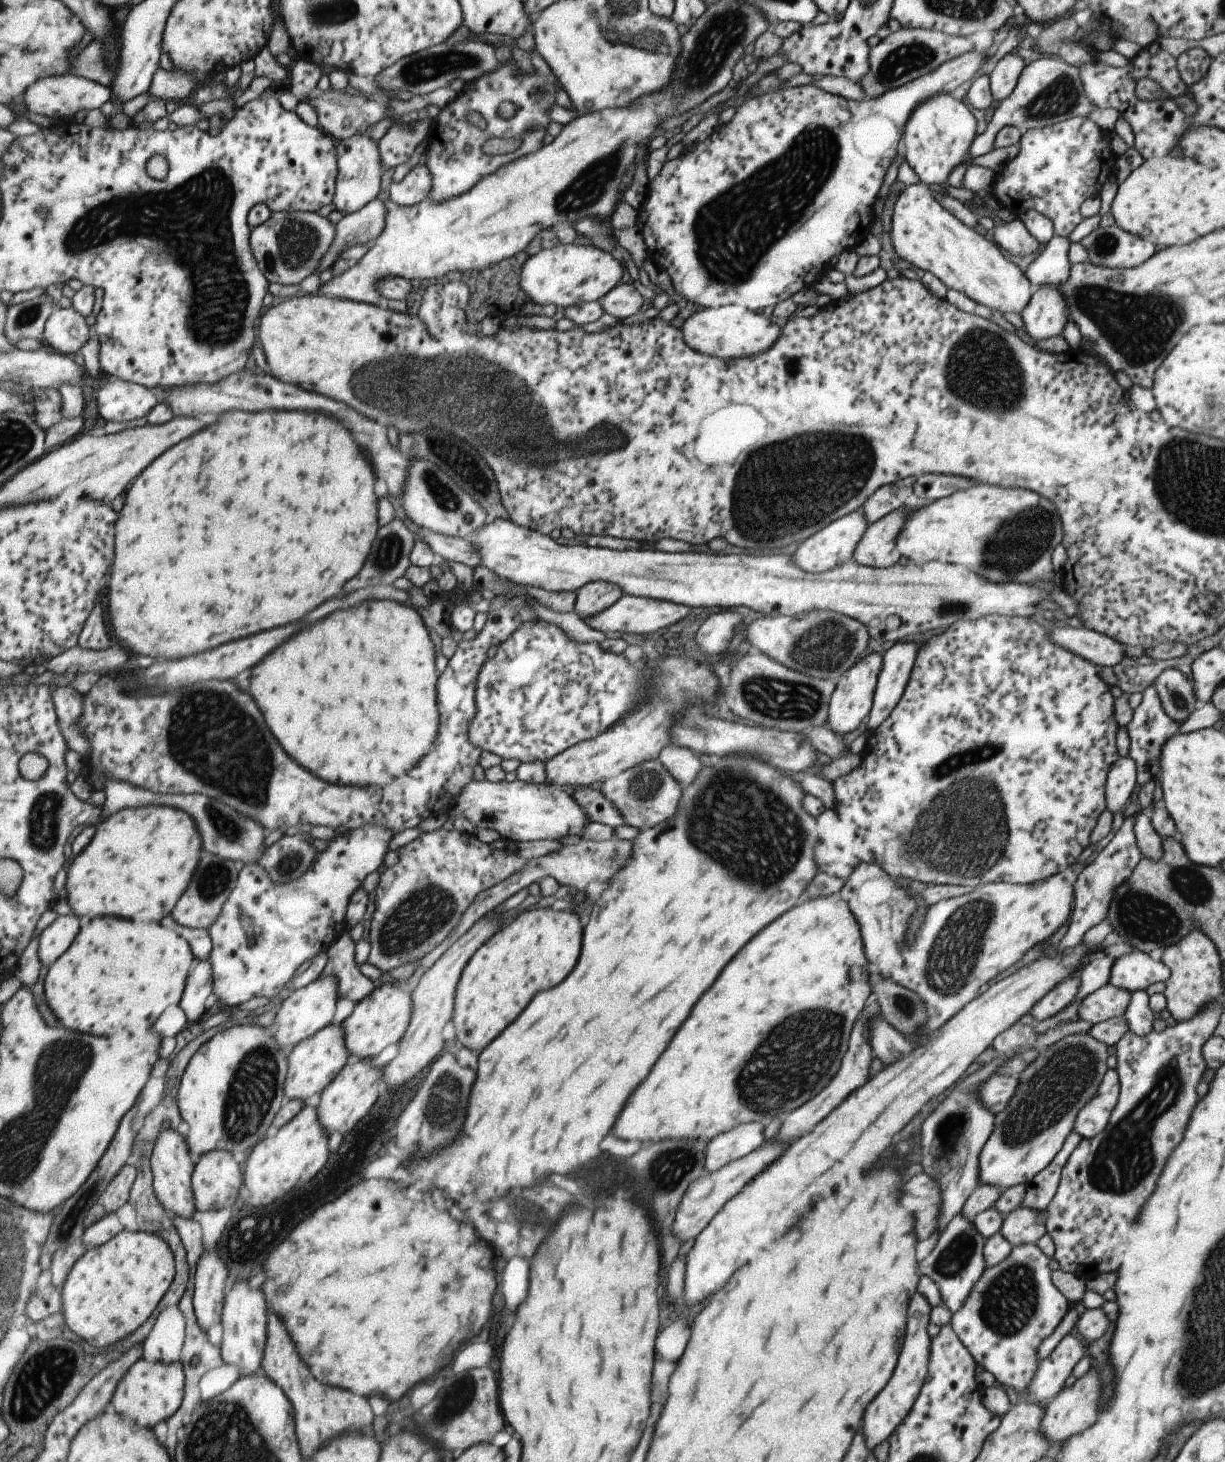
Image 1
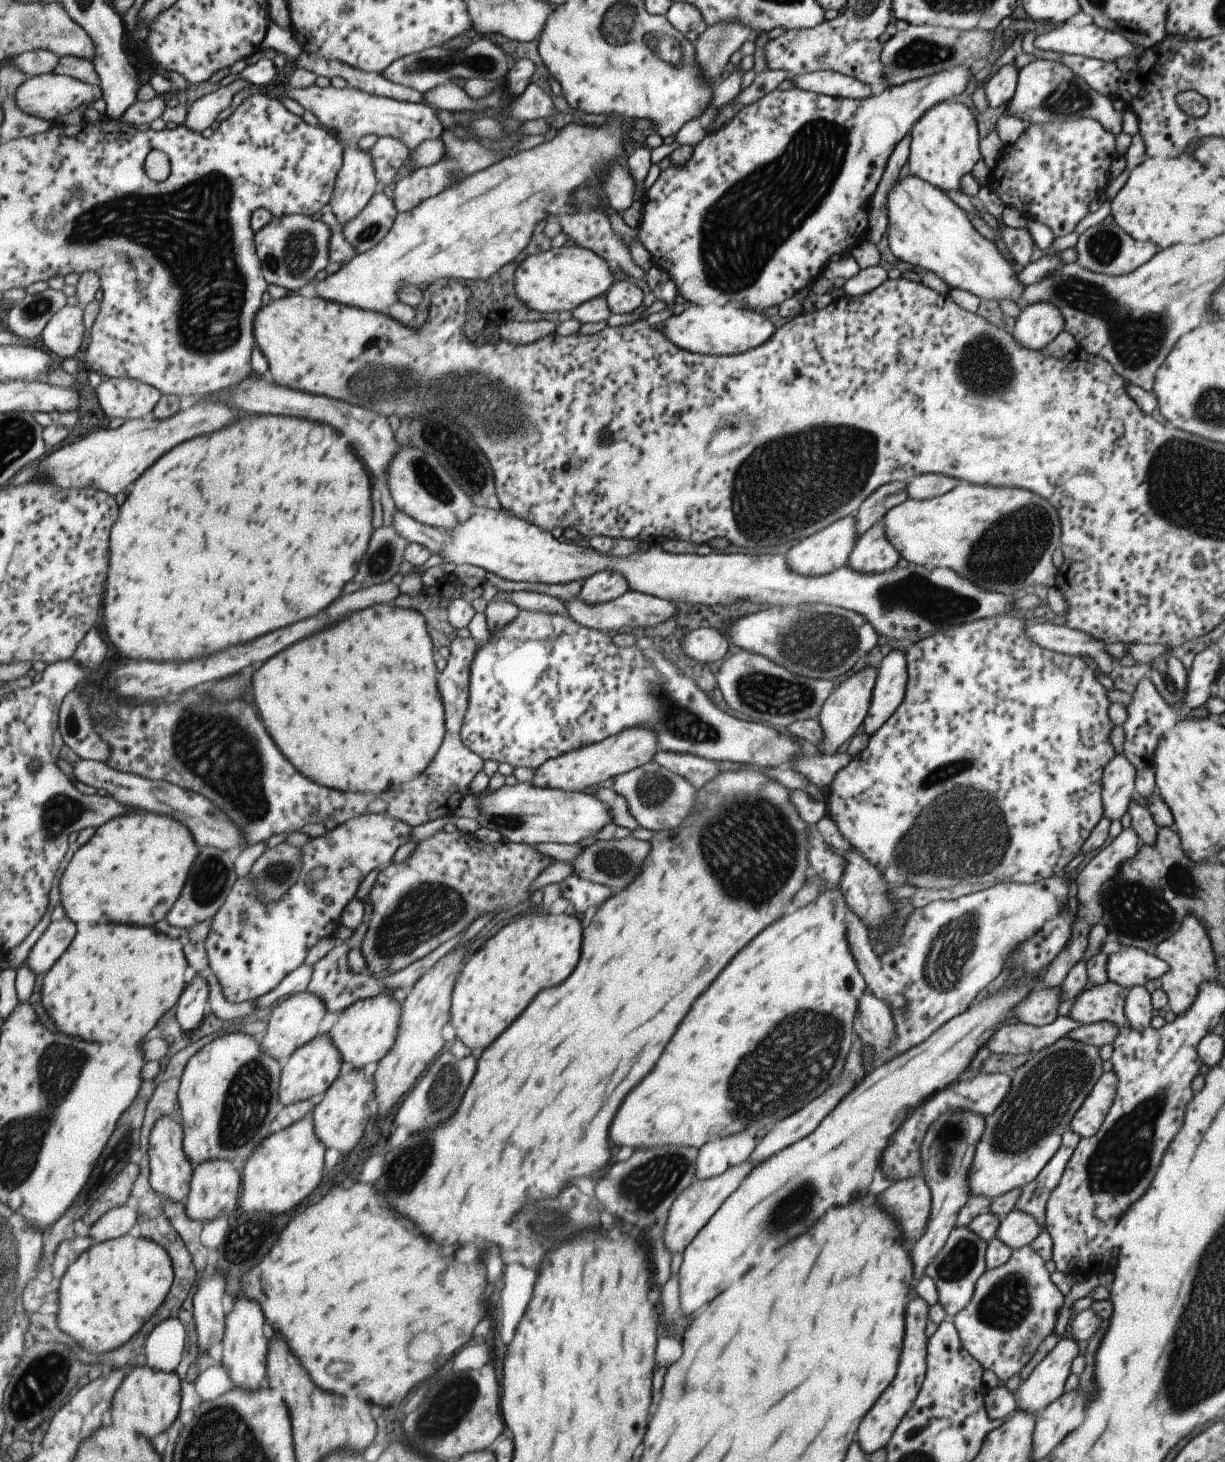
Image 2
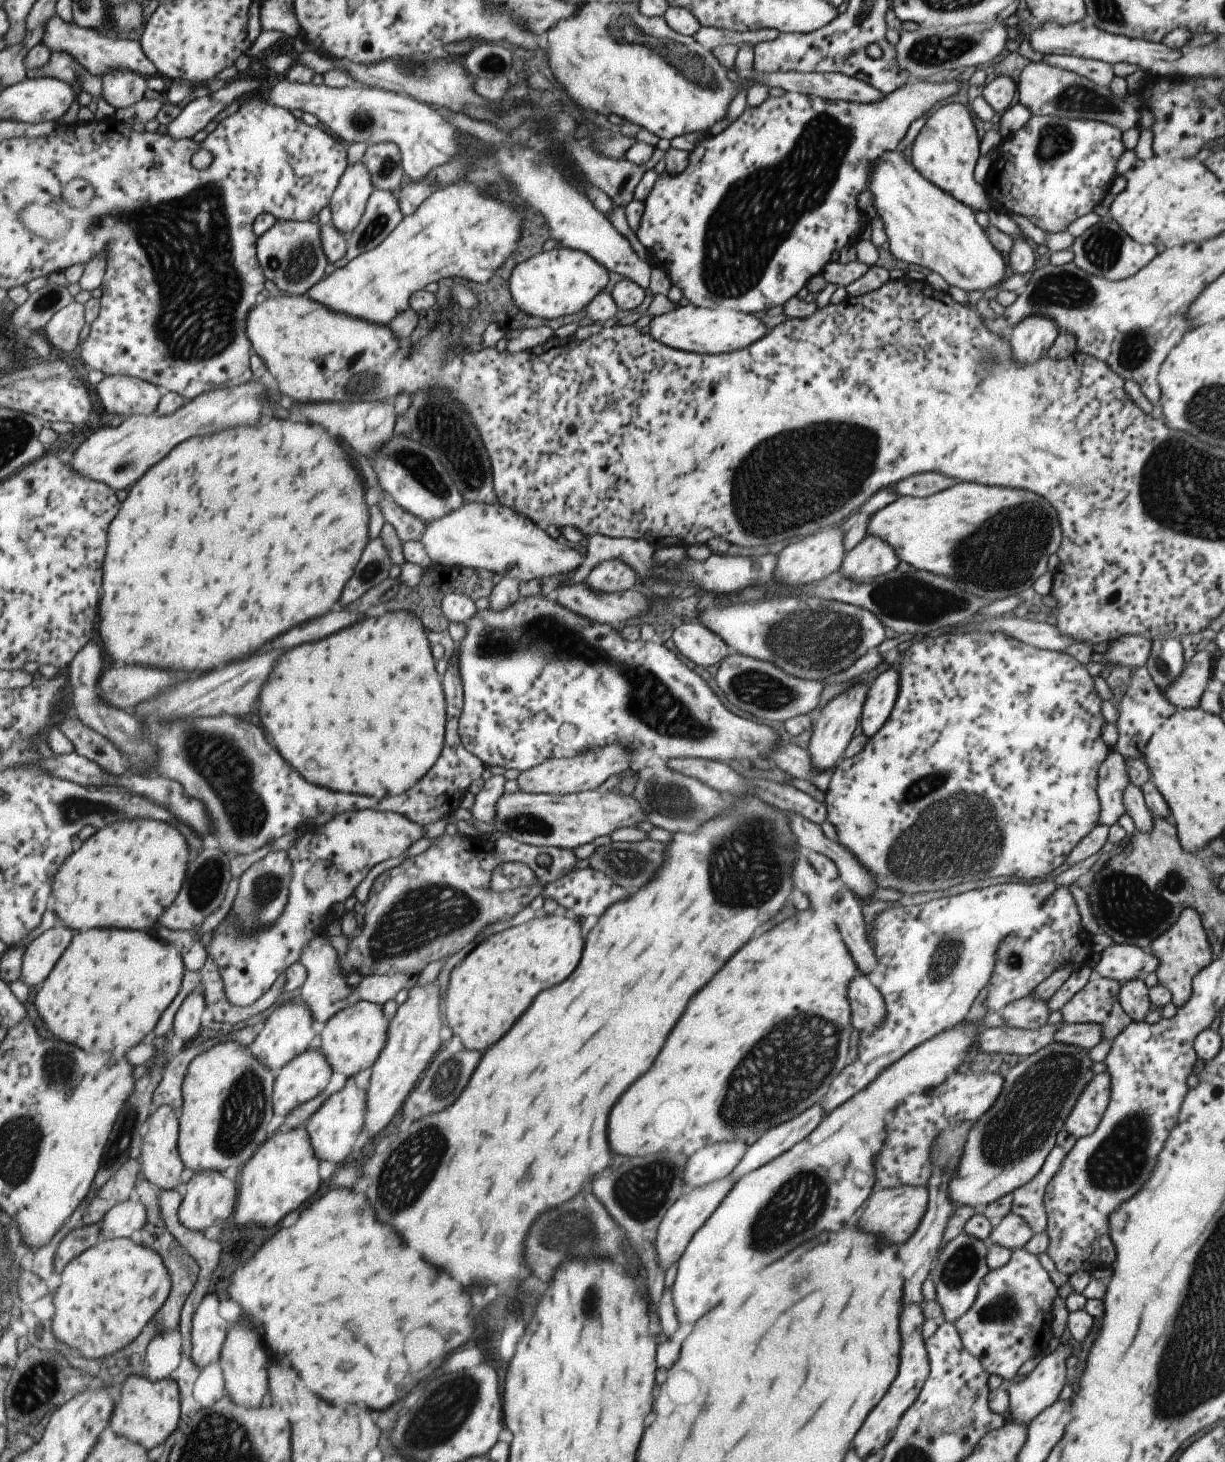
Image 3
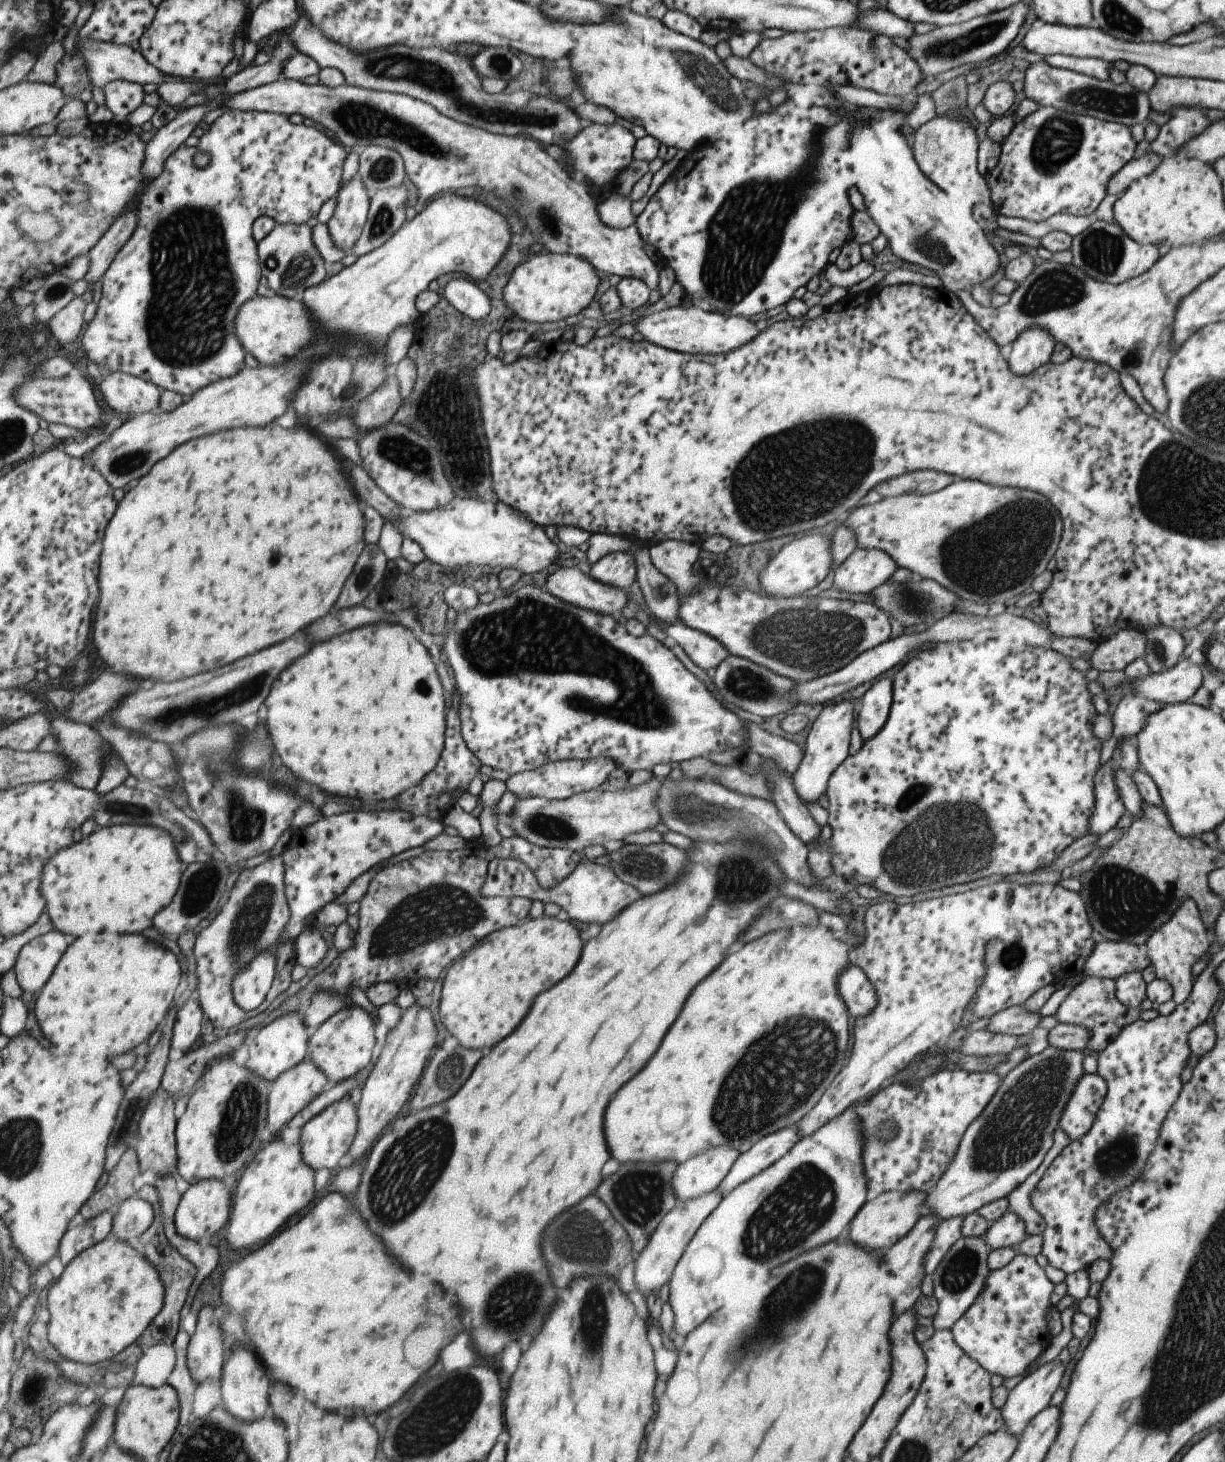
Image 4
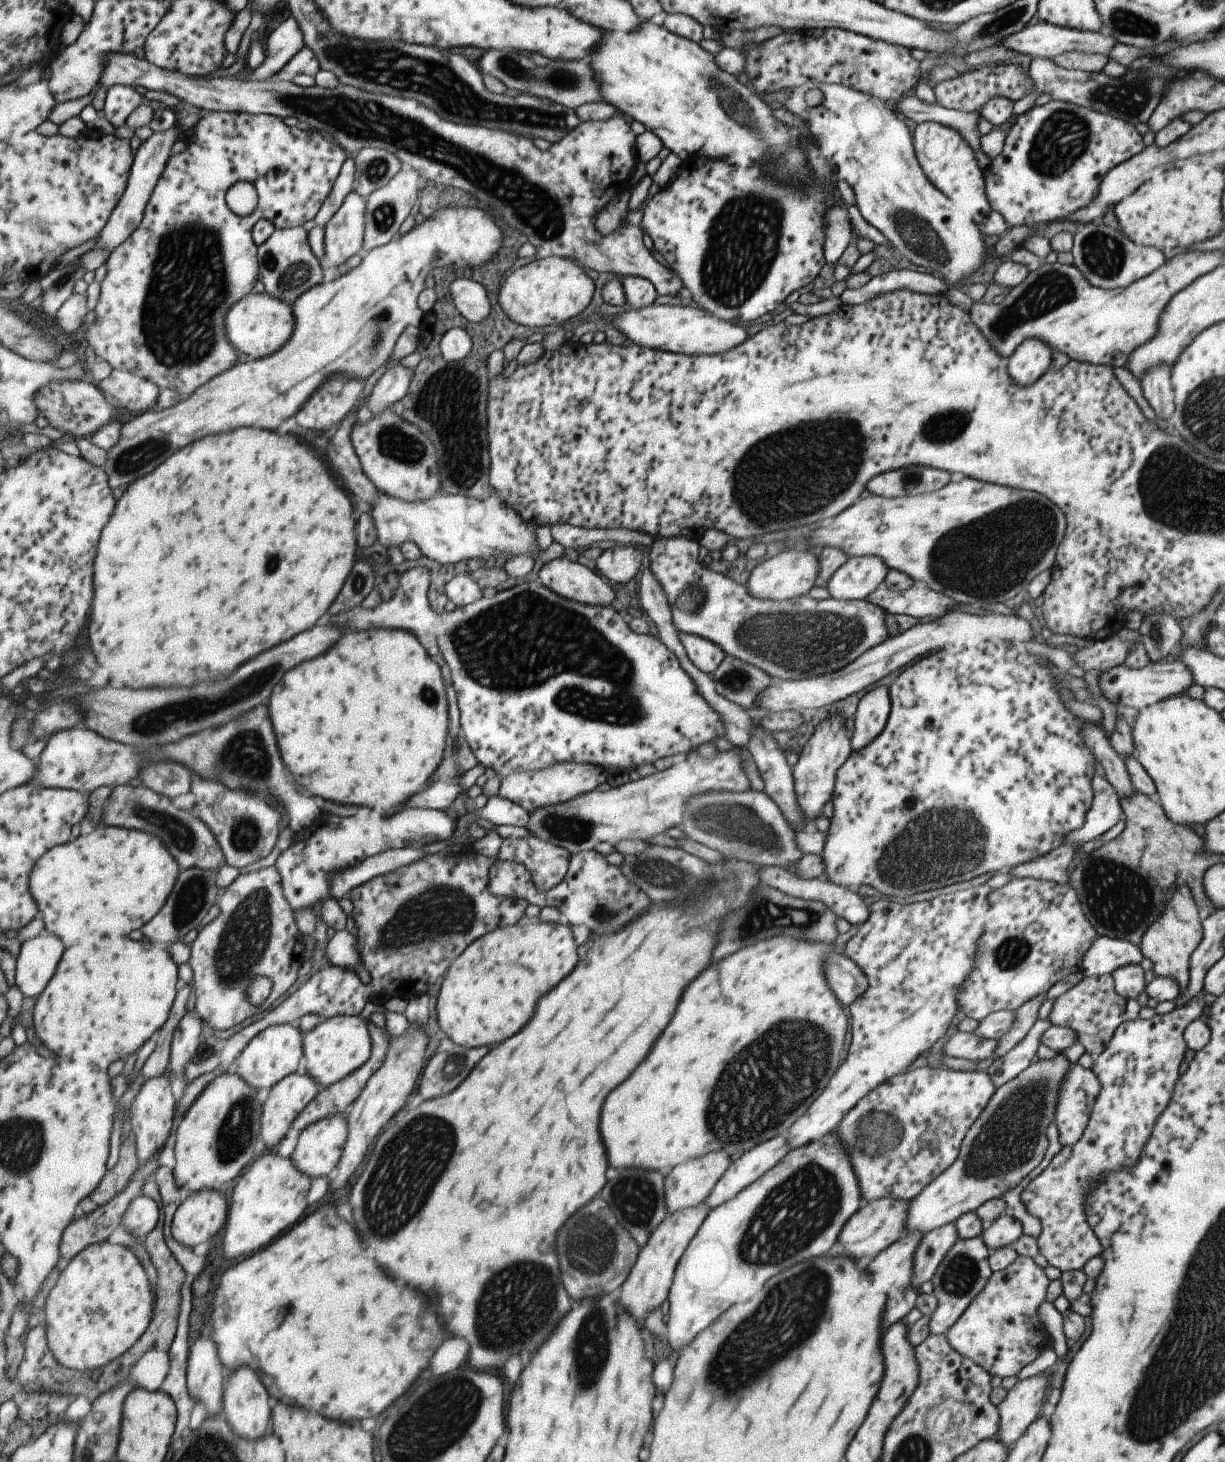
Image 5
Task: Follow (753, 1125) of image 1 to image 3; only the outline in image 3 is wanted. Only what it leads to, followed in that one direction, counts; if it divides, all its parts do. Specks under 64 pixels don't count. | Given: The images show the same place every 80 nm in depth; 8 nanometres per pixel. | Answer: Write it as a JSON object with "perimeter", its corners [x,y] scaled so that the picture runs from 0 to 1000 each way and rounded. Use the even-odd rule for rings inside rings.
{"perimeter":[[[597,779],[569,786],[559,795],[558,813],[564,814],[595,804],[610,784],[607,780]]]}

